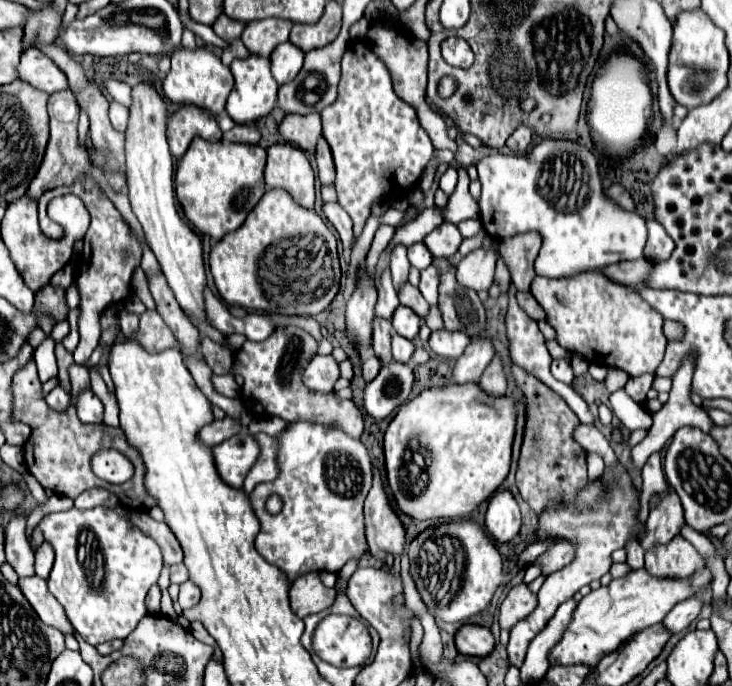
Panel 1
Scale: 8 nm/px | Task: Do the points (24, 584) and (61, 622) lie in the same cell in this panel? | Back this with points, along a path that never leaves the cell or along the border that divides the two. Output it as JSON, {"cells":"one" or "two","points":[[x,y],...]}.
{"cells":"one","points":[[45,601]]}

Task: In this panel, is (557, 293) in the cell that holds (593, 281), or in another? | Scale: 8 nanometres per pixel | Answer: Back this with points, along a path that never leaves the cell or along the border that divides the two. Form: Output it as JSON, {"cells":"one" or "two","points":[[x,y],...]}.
{"cells":"one","points":[[562,293]]}

